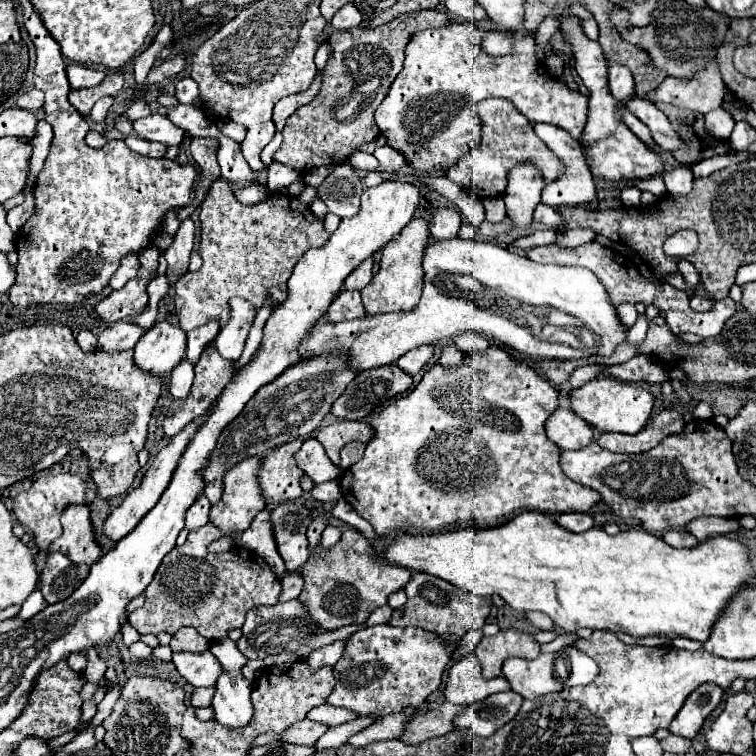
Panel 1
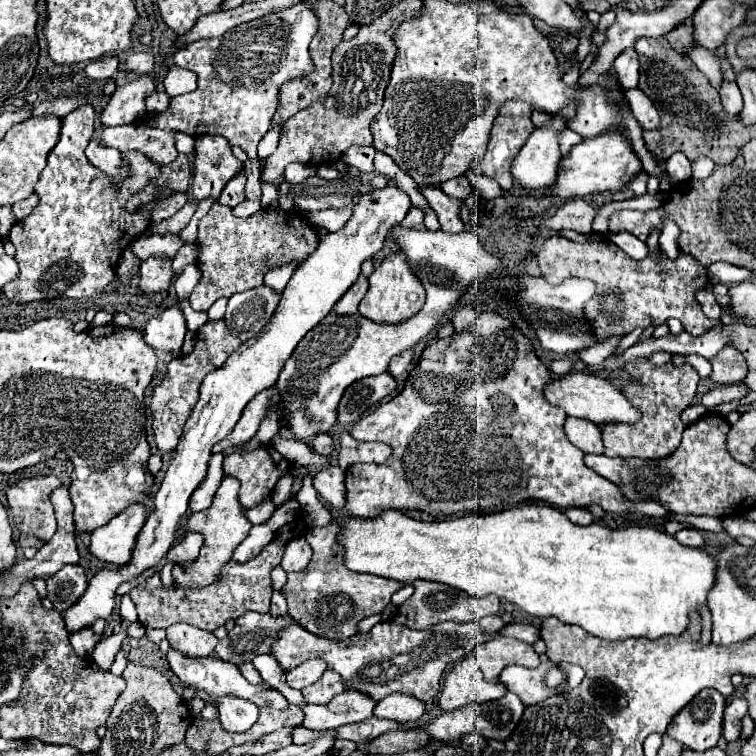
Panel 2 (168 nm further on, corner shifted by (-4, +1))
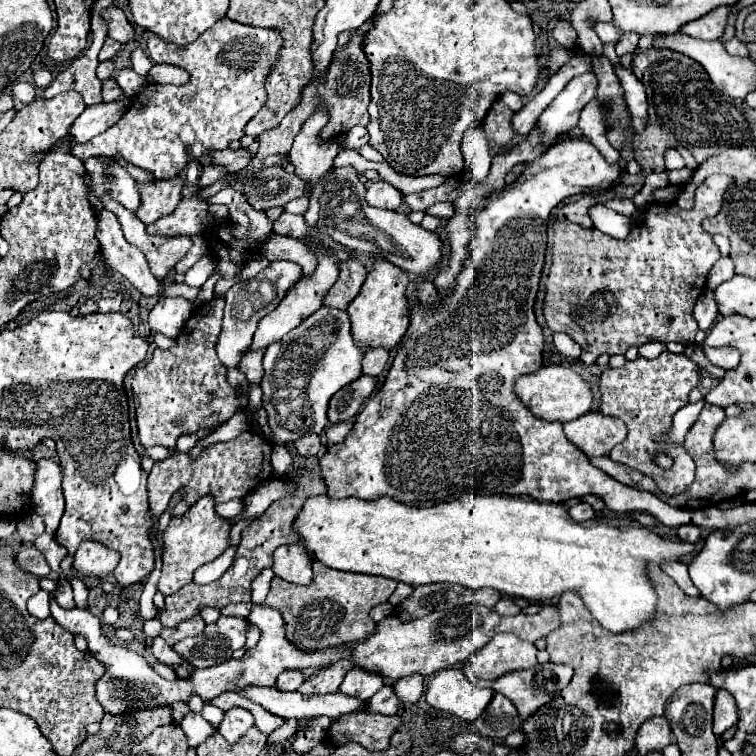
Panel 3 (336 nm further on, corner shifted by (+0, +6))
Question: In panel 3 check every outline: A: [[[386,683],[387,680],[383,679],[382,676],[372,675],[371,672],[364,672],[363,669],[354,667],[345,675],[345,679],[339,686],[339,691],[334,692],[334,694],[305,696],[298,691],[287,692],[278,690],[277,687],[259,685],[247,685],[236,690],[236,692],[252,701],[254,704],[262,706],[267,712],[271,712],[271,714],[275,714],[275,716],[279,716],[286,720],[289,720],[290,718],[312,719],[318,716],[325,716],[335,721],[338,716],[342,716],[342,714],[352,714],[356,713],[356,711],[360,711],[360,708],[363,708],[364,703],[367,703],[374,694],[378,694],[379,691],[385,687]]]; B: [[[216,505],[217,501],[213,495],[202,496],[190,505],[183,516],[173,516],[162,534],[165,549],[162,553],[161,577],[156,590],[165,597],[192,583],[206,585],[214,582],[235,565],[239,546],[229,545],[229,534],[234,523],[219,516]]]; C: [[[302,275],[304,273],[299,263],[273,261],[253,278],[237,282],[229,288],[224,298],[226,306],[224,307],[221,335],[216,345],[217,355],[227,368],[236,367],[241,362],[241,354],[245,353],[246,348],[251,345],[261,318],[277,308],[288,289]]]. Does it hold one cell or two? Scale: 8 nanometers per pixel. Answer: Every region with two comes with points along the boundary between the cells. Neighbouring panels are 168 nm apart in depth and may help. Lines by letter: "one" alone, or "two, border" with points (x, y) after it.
A: two, border (338, 691), (358, 698), (363, 703)
B: two, border (230, 545), (215, 559), (204, 563), (193, 574), (194, 582)
C: one

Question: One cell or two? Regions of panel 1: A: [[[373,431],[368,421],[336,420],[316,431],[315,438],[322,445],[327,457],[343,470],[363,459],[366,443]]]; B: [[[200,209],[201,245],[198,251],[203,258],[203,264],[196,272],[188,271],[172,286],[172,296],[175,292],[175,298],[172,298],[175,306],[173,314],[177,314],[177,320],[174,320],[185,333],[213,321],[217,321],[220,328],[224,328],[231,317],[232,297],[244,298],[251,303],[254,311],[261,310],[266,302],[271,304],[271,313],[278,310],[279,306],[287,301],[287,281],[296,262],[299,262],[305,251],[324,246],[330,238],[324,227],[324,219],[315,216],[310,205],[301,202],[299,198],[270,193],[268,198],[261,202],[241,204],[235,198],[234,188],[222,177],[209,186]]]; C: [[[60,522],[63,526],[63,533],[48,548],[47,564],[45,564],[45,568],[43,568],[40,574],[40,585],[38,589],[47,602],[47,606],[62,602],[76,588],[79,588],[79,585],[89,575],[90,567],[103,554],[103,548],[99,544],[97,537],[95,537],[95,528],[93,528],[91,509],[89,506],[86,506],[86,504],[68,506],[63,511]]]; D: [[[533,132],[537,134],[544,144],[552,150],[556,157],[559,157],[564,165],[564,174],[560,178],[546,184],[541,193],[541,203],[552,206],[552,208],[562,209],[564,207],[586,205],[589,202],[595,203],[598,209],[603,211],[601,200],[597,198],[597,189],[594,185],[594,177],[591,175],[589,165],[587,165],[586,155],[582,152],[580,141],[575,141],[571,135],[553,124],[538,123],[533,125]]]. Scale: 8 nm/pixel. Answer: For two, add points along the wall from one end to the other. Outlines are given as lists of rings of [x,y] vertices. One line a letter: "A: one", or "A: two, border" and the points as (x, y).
A: two, border (365, 443), (359, 440), (347, 442), (339, 451), (339, 463)
B: one
C: two, border (47, 552), (52, 550), (62, 551), (72, 561), (85, 563), (89, 567)
D: one

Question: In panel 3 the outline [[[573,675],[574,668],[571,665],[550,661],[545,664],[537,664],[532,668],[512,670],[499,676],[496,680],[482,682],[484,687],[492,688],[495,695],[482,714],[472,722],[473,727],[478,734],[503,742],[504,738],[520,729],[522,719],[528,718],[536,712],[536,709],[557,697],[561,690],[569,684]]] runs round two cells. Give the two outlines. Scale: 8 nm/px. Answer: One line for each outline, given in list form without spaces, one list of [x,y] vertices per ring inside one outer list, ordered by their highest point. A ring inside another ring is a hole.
[[[545,662],[545,664],[537,664],[535,667],[512,670],[499,676],[496,680],[489,680],[482,682],[484,687],[492,688],[495,693],[508,696],[512,700],[517,711],[519,711],[520,718],[528,718],[536,709],[547,704],[548,701],[557,697],[561,690],[569,684],[574,675],[574,668],[567,663],[552,663]]]
[[[495,693],[490,704],[472,723],[478,734],[503,742],[504,738],[520,729],[522,718],[508,696]]]

